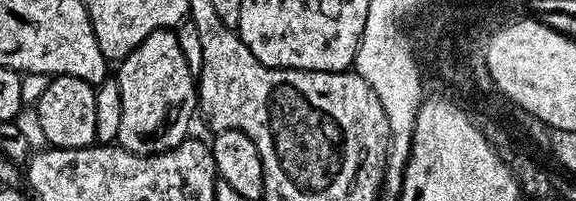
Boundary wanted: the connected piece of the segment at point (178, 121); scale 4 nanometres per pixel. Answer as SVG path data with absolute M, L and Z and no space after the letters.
M161 28L145 36L118 66L121 88L118 145L142 156L160 154L186 142L192 133L191 121L197 118L197 78L181 52L178 33L171 28Z

